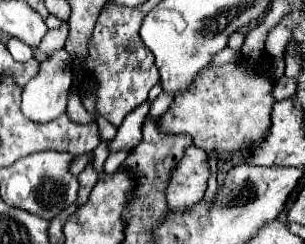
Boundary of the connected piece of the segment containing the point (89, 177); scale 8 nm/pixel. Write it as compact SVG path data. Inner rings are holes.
M89 160L89 164L85 166L85 170L79 174L79 184L81 184L81 188L79 188L77 206L81 206L81 204L89 198L89 192L91 192L91 188L95 186L97 178L99 178L99 174L97 174L97 170L95 170L95 166L93 166L93 160Z

